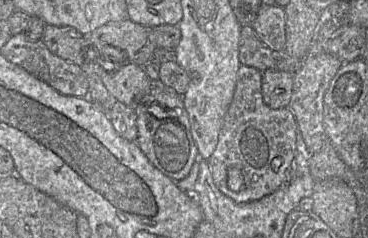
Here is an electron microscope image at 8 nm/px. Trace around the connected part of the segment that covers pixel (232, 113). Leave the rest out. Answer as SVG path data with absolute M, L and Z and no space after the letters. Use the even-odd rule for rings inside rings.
M241 65L239 67L238 72L237 72L236 87L235 87L235 91L234 91L233 99L232 99L230 106L229 106L229 108L226 112L226 115L224 117L222 127L221 127L221 130L219 132L218 142L217 142L216 148L213 151L210 158L207 160L208 165L210 167L212 179L214 181L214 184L218 188L218 190L222 194L229 197L230 199L232 199L236 203L248 203L251 201L259 200L267 195L275 192L281 186L285 185L289 181L289 167L290 167L291 162L295 156L297 122L294 118L294 115L291 112L291 110L289 109L289 107L273 109L273 108L270 108L269 106L267 106L263 101L261 85L262 85L262 72L260 70L258 70L257 68L254 68L254 67L246 66L246 65ZM231 167L239 168L244 175L245 183L244 183L244 187L241 191L233 192L227 186L227 172L228 172L228 169Z

